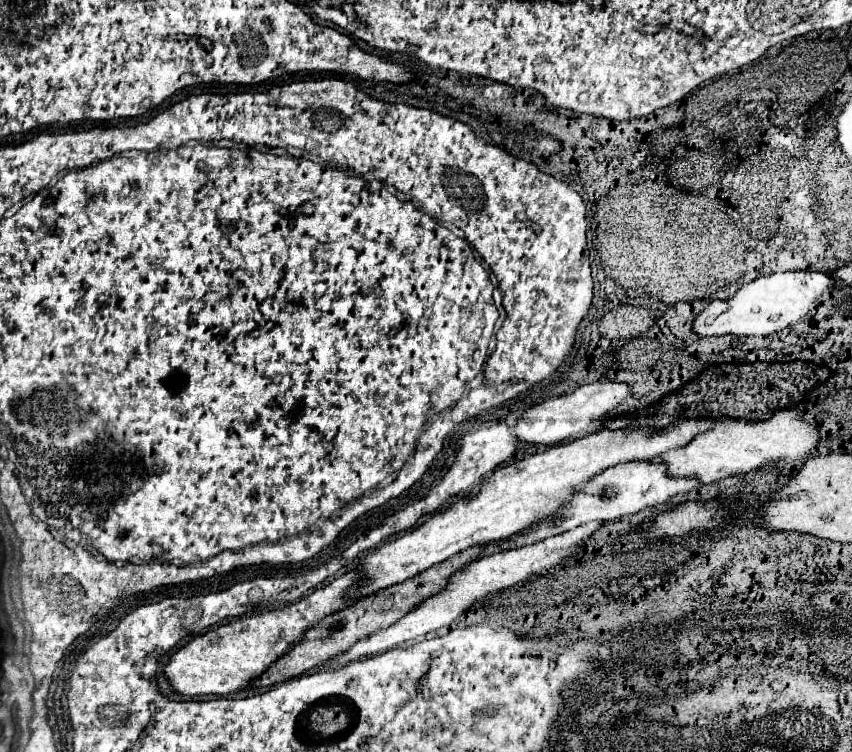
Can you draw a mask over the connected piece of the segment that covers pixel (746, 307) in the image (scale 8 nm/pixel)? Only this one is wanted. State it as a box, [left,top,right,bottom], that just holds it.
[693,271,833,337]

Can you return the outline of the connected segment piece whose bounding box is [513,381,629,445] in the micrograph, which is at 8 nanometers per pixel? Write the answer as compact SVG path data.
M597 381L591 385L577 387L573 393L565 393L559 397L549 397L543 403L537 403L519 417L515 425L515 435L523 443L533 445L553 445L563 443L563 439L577 439L593 433L593 421L605 419L611 411L615 411L629 397L629 387L625 383L615 381Z

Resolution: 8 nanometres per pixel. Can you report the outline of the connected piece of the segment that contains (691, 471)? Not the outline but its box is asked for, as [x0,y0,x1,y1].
[647,411,819,485]

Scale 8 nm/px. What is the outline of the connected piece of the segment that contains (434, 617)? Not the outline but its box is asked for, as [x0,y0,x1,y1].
[325,521,603,667]

